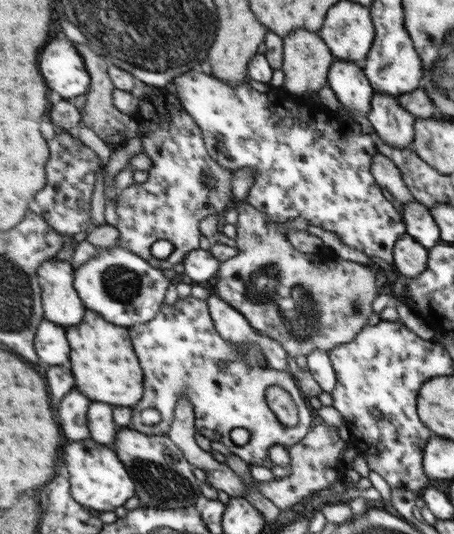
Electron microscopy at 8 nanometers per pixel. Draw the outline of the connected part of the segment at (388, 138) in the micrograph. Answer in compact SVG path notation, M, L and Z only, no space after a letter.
M375 92L368 117L375 131L390 146L405 149L416 137L416 118L399 103L399 96Z

